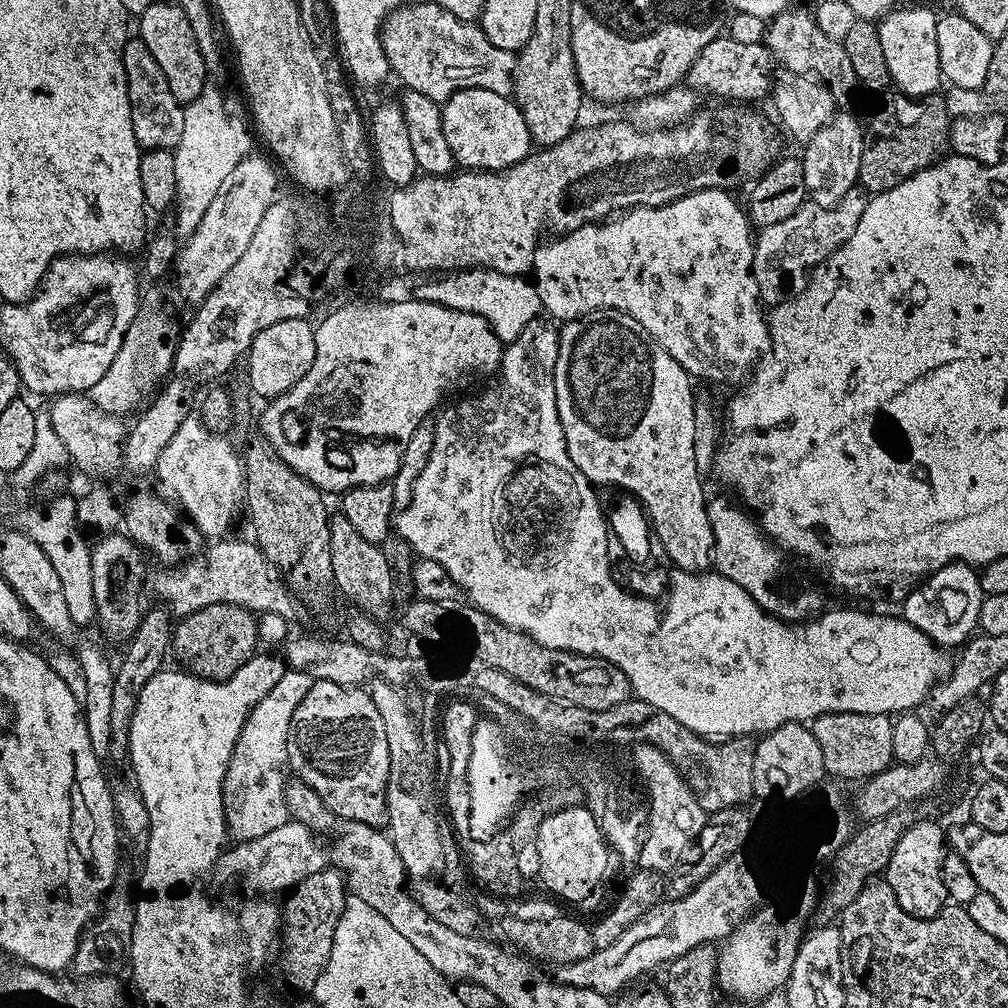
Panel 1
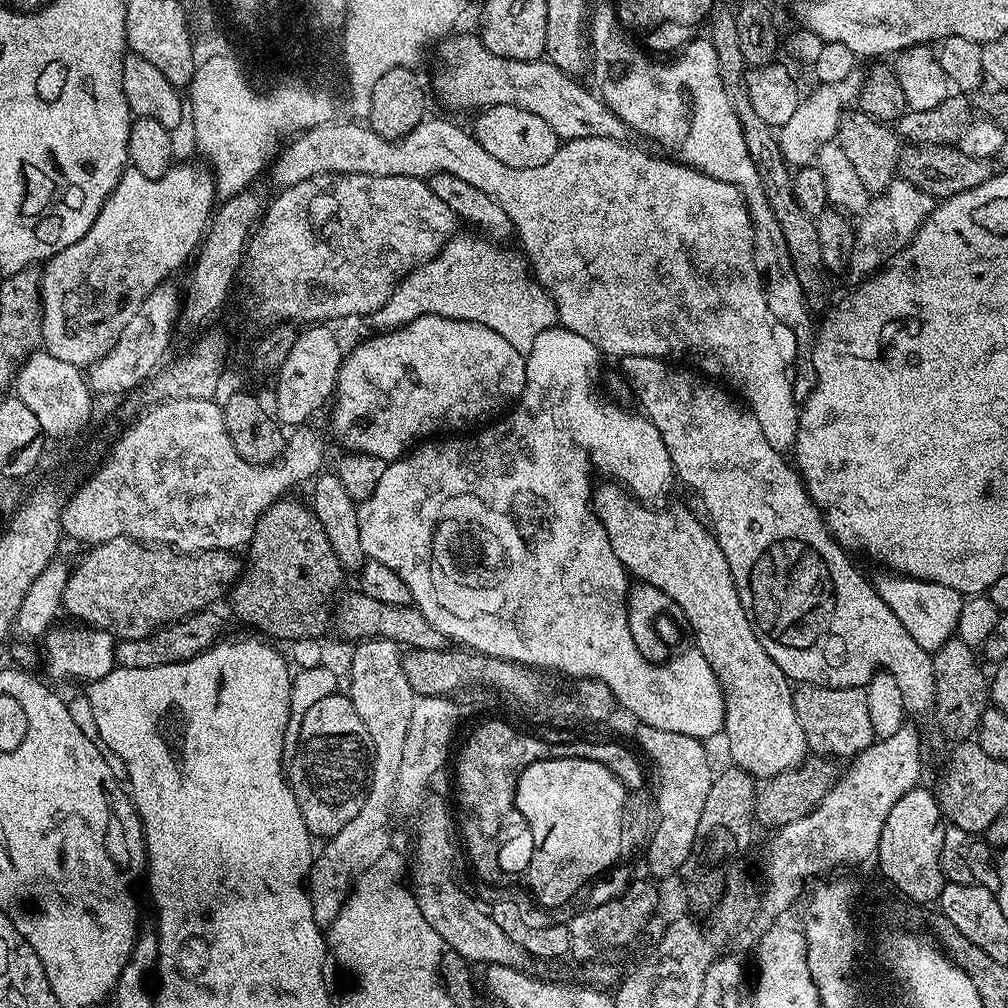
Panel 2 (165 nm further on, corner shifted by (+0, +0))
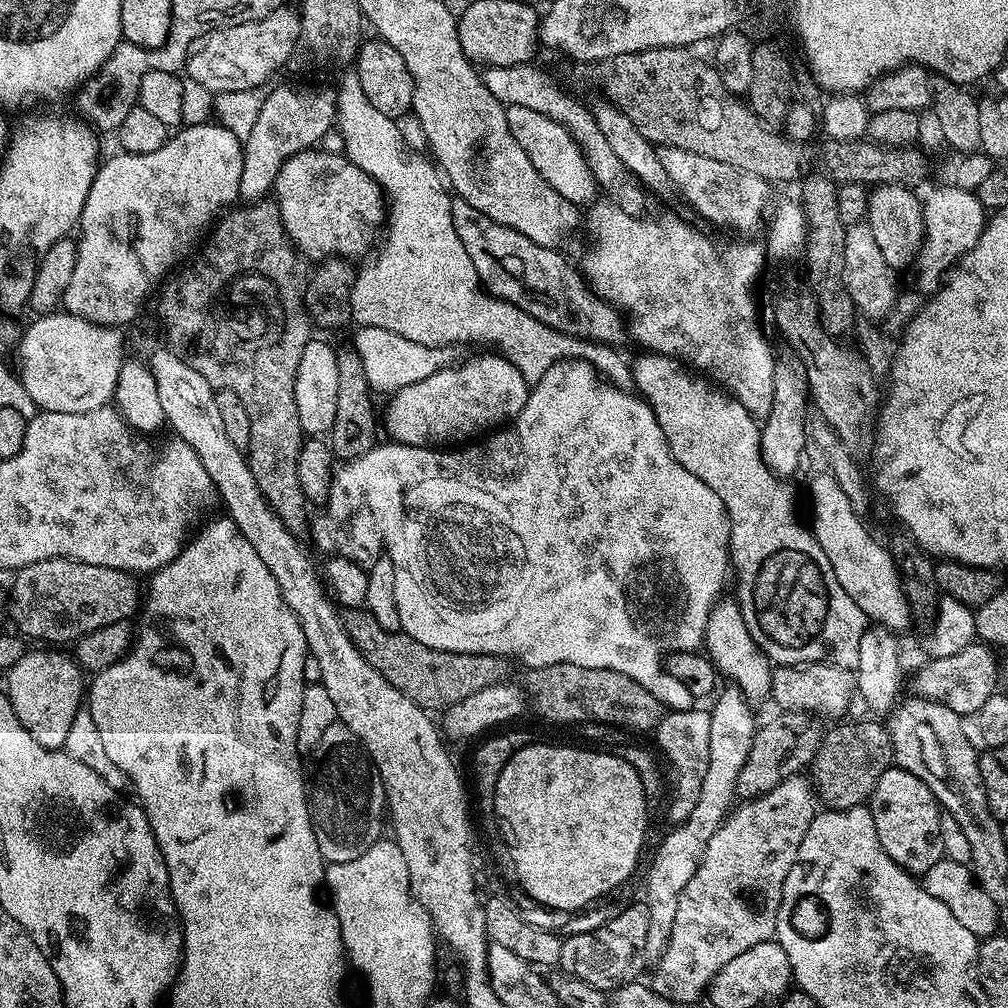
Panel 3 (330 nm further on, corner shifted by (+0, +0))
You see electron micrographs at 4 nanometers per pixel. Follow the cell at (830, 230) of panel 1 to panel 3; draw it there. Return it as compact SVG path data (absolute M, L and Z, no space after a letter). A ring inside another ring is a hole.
M955 186L936 188L922 200L924 206L924 245L914 265L916 288L923 294L935 294L942 287L942 281L951 273L953 266L976 246L984 232L986 209L975 191Z

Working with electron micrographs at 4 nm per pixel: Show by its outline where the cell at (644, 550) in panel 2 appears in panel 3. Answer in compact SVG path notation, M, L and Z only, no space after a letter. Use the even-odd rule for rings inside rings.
M717 599L710 610L710 618L706 622L706 634L702 645L709 661L715 666L717 673L724 676L740 689L749 702L767 701L772 694L772 673L774 665L756 645L750 630L746 626L746 618L742 618L742 610L735 599Z

